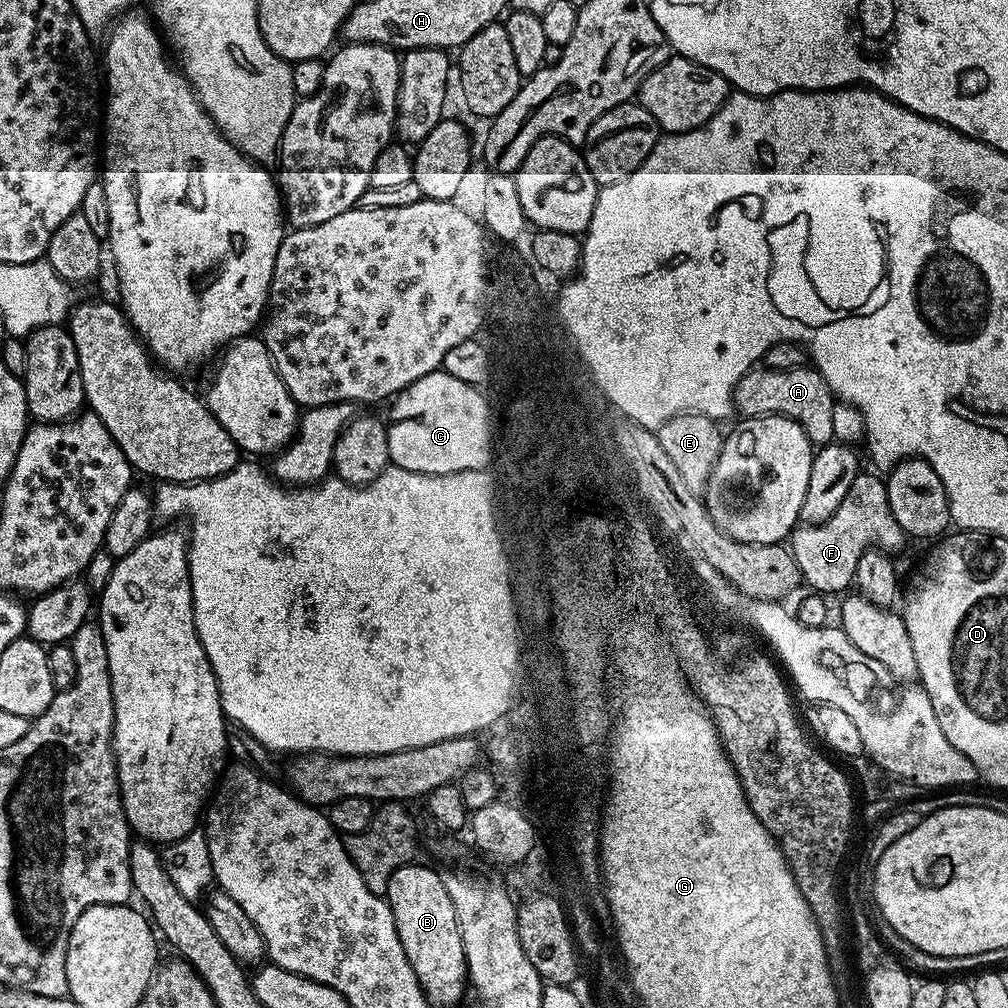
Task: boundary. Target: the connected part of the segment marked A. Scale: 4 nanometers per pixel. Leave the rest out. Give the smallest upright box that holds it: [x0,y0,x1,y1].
[732,366,837,446]

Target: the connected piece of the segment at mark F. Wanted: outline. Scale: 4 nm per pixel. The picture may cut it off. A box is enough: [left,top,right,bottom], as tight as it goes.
[790,474,906,593]

